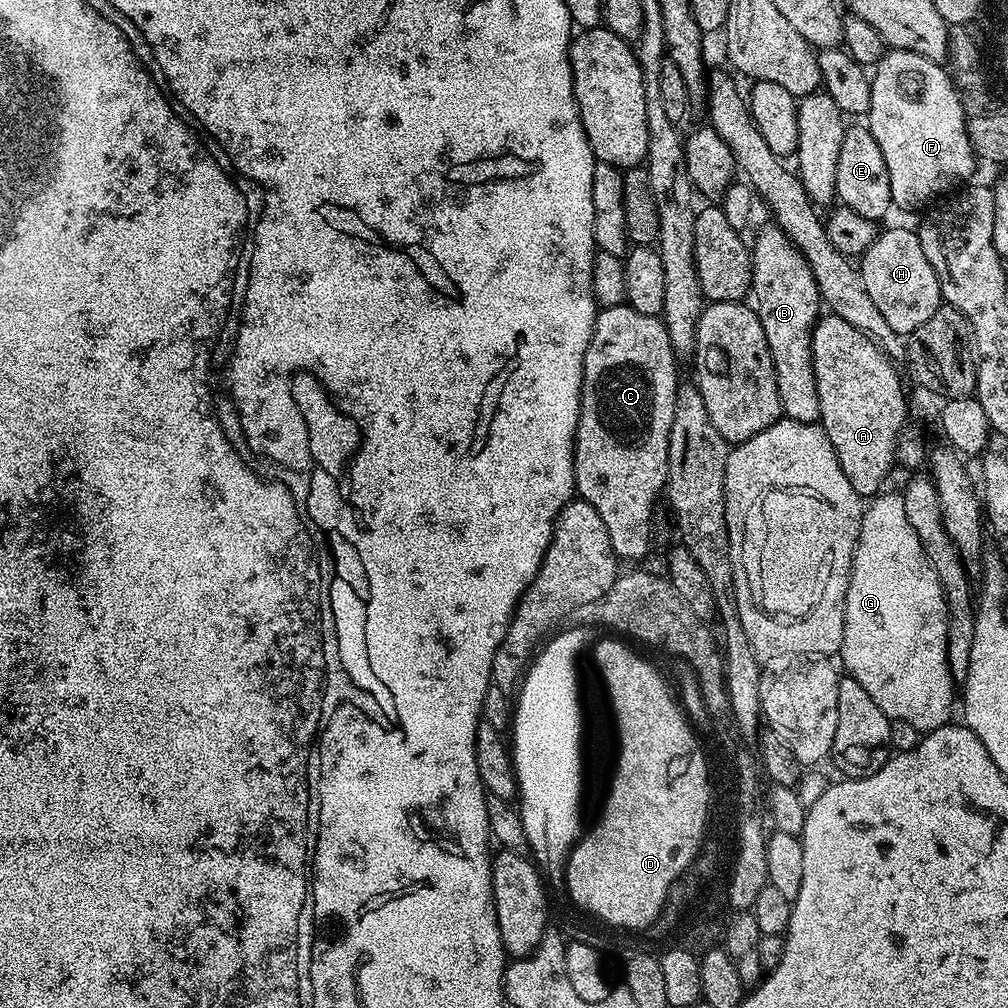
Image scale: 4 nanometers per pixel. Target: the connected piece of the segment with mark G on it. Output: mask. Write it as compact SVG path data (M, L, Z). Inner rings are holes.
M881 491L867 501L858 534L856 549L852 555L850 582L846 590L844 607L844 637L838 653L843 671L854 677L858 686L878 702L888 719L910 722L920 733L933 732L949 723L952 712L952 687L946 642L948 641L948 607L938 582L938 576L930 566L914 534L914 526L906 518L904 497L899 491Z

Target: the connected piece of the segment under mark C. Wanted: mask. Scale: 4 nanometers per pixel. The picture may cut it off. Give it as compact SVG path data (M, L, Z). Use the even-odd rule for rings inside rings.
M628 303L613 308L600 308L596 313L596 325L584 355L584 373L580 387L580 417L576 427L576 445L574 446L574 478L579 499L590 502L598 514L602 514L602 522L606 522L606 534L610 534L610 546L614 546L617 557L624 560L640 560L652 548L652 511L656 508L656 499L661 499L668 483L668 451L670 450L670 426L674 426L674 398L676 397L676 351L670 346L670 334L666 334L666 326L659 316L638 314Z

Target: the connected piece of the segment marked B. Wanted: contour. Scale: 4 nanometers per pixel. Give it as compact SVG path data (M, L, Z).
M779 226L764 228L756 236L756 245L751 245L752 291L756 316L762 322L762 334L766 334L766 346L770 346L770 358L774 362L774 378L778 382L780 411L787 419L814 424L820 418L818 382L814 378L814 358L812 357L812 332L822 315L822 301L818 282L803 252L792 243L787 231Z

